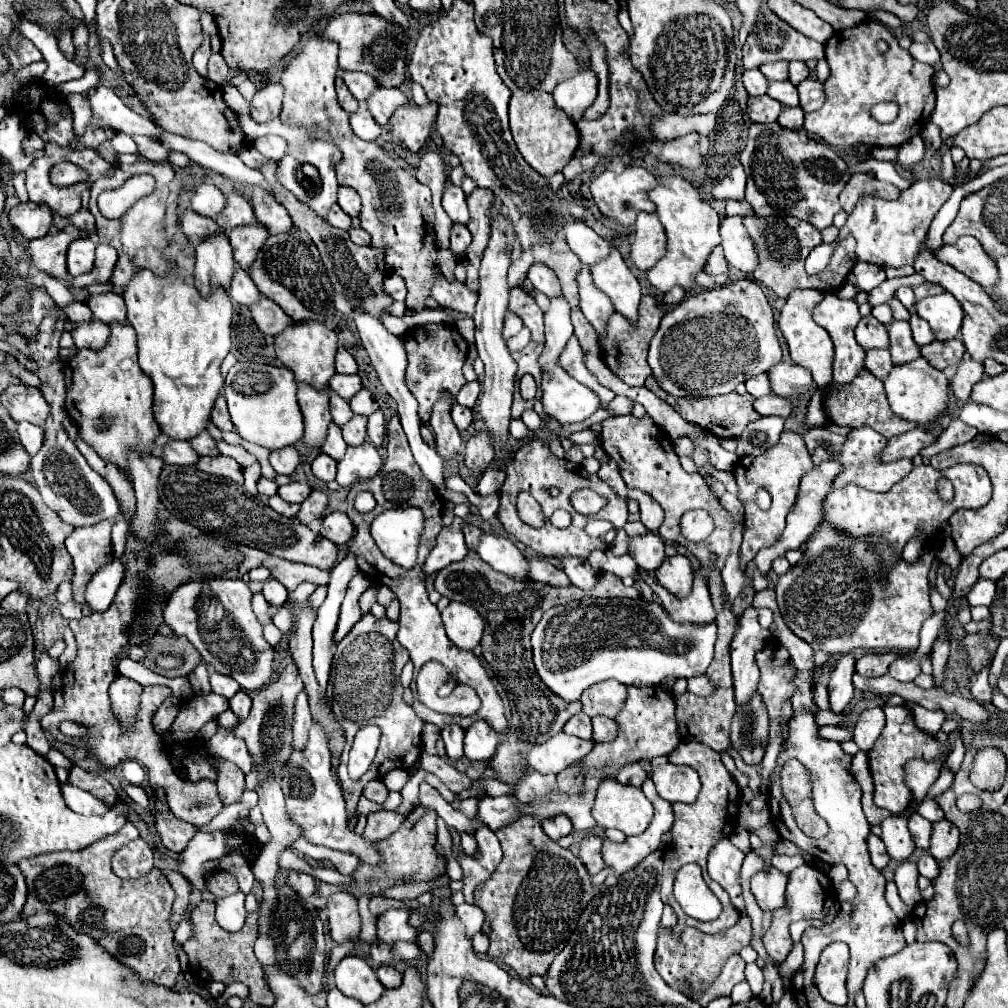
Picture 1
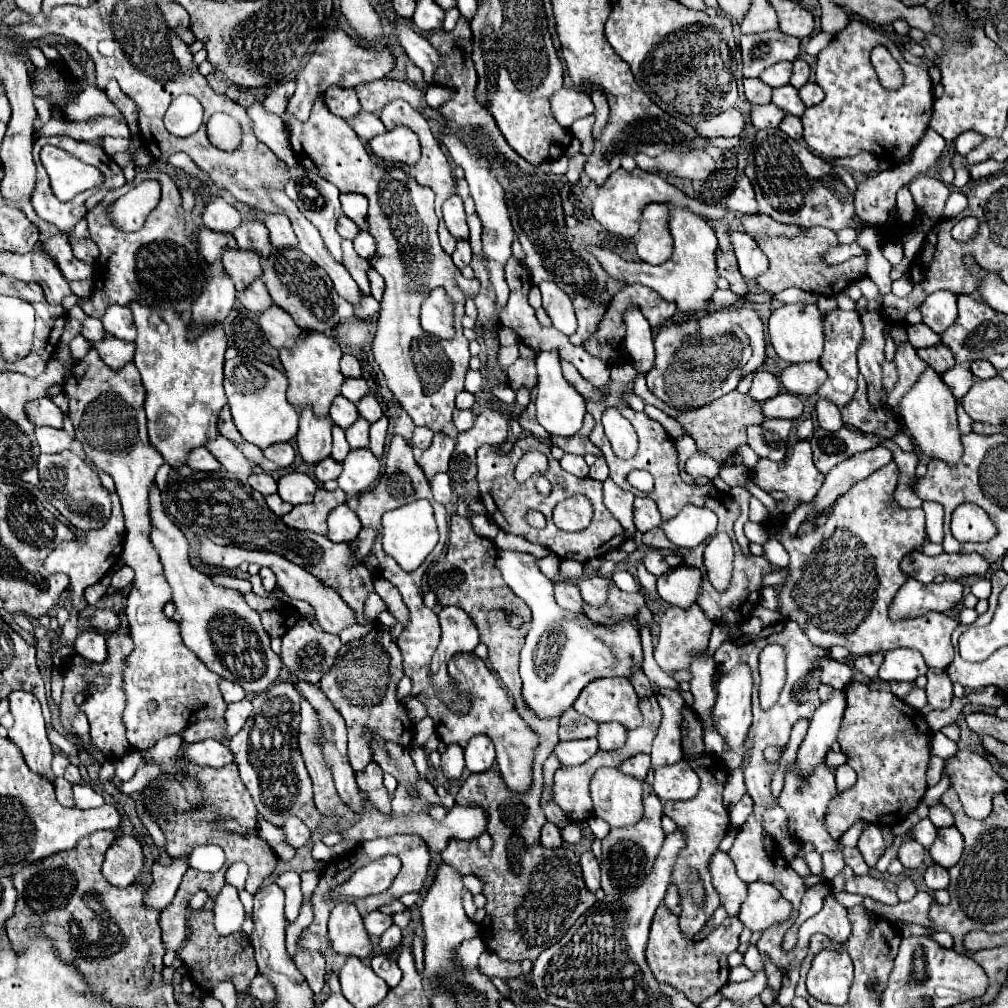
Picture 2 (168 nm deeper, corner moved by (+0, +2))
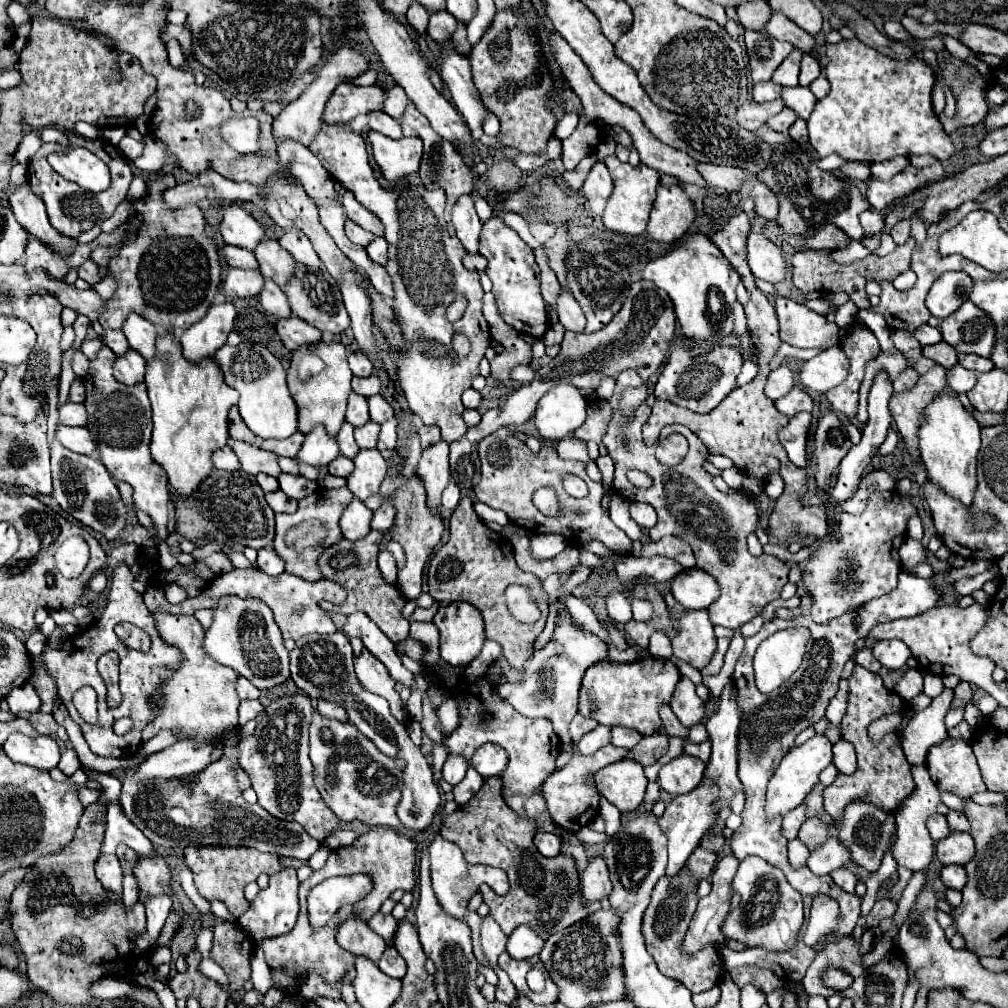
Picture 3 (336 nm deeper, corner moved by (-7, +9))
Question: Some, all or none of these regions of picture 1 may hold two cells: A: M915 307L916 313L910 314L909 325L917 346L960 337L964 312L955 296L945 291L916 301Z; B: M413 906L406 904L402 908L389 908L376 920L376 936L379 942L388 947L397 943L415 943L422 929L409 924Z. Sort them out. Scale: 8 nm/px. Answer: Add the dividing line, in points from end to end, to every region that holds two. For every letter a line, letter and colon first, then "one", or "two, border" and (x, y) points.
A: two, border (915, 313), (924, 319), (936, 339)
B: one

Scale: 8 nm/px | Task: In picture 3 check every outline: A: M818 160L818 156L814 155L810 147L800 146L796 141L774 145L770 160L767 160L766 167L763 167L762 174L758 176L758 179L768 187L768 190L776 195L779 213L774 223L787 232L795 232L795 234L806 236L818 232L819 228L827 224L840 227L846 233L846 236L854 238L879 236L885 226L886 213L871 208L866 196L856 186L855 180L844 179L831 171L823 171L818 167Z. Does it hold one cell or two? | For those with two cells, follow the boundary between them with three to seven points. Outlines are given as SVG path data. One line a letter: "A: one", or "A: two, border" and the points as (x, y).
A: two, border (871, 209), (864, 211), (859, 217), (863, 236)

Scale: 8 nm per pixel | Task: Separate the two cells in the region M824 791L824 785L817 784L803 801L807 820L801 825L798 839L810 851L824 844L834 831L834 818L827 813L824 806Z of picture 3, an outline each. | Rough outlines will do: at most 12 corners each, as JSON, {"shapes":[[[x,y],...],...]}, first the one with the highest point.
{"shapes":[[[817,784],[806,794],[805,817],[818,818],[834,831],[834,818],[824,806],[824,785]],[[818,818],[805,820],[798,839],[813,851],[832,831]]]}

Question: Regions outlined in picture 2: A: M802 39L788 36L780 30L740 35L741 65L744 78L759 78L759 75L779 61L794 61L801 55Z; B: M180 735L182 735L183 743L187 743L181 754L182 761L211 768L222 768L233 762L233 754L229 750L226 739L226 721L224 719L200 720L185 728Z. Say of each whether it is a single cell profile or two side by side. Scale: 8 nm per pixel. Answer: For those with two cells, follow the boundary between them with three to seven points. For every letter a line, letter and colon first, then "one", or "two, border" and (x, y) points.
A: one
B: two, border (187, 743), (200, 741), (205, 738), (213, 738), (227, 745)

